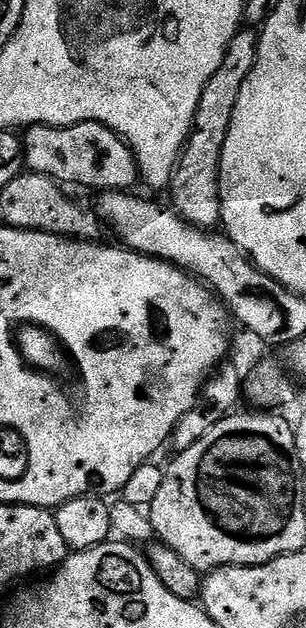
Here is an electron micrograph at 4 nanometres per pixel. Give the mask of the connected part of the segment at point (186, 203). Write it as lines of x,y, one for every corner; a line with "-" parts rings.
241,29
236,32
234,41
230,41
226,49
226,57
222,57
222,65
218,65
214,77
206,81
206,89
202,89
202,97
198,100
198,113
194,113
192,132
188,134
188,139
184,142
184,152
180,155
176,168
172,170
171,206
177,215
195,227
212,229
220,223
222,145
226,145
226,133
230,133
230,117
234,117
234,105
238,103
242,81
246,81
246,77
250,77
250,69
254,69
259,44
260,37
255,30

